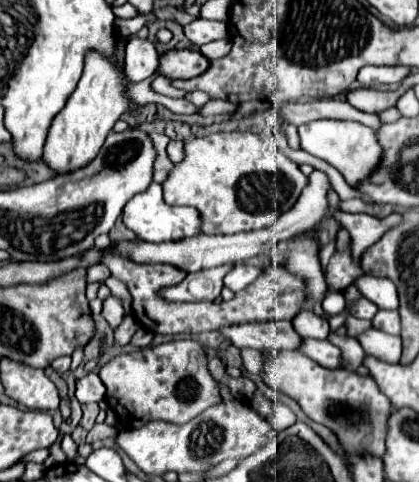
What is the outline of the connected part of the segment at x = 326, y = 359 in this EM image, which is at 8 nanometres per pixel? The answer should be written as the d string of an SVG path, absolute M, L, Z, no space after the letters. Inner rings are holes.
M305 339L301 353L313 359L315 363L327 367L327 369L341 369L343 367L343 355L341 349L335 347L329 341L317 341L317 339Z

